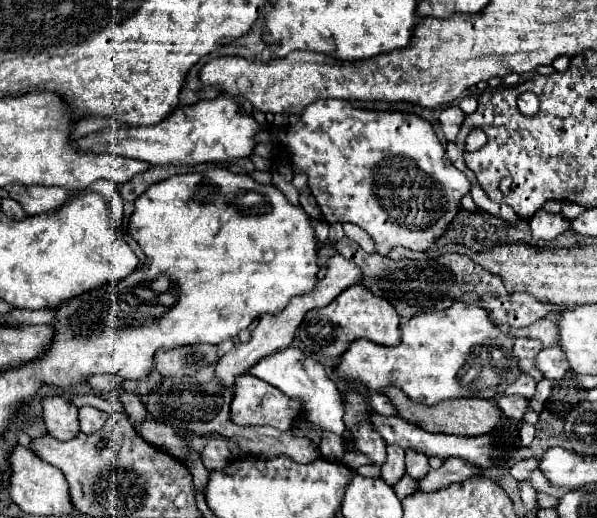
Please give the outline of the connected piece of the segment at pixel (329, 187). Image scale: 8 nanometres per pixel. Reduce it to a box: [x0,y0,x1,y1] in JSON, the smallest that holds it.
[254,99,470,255]

